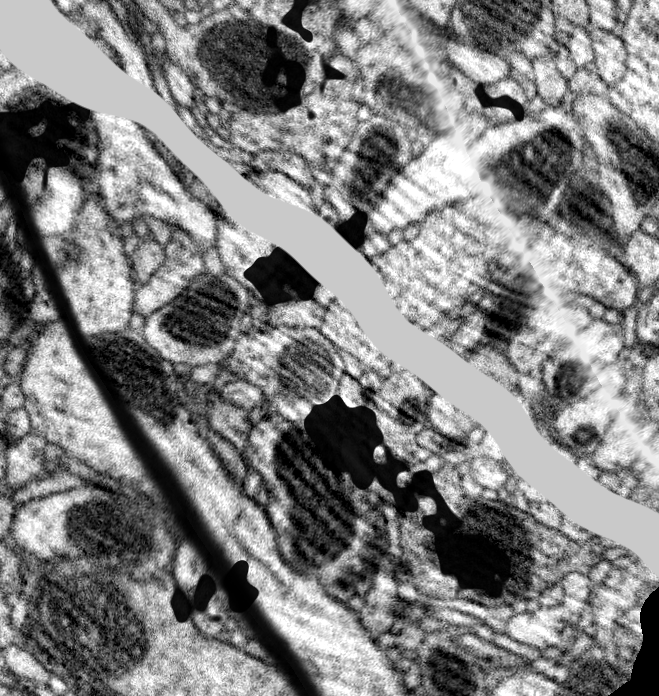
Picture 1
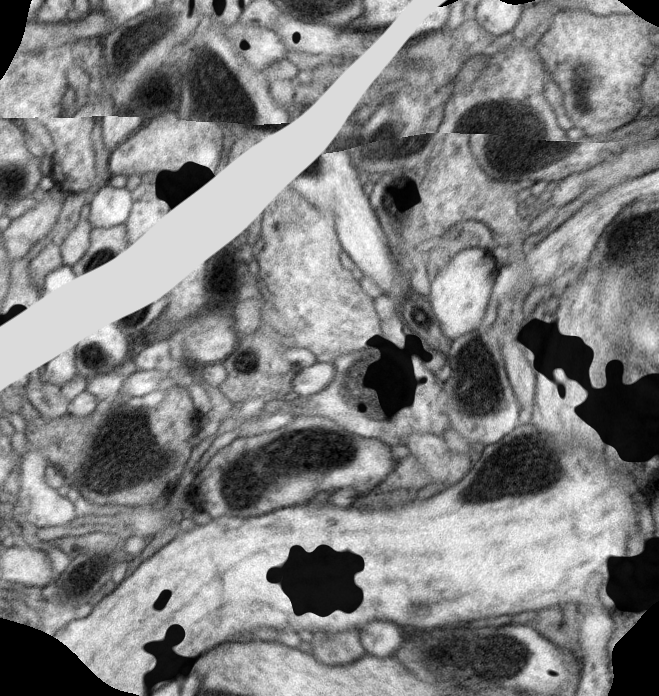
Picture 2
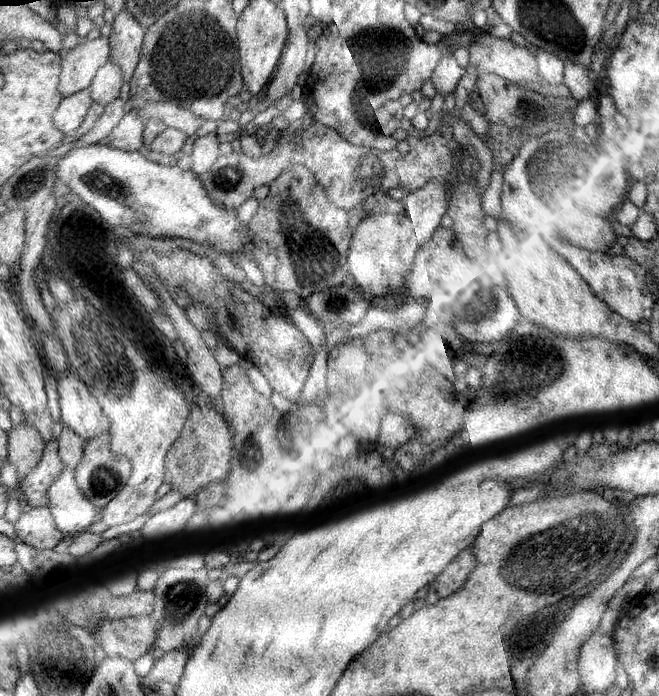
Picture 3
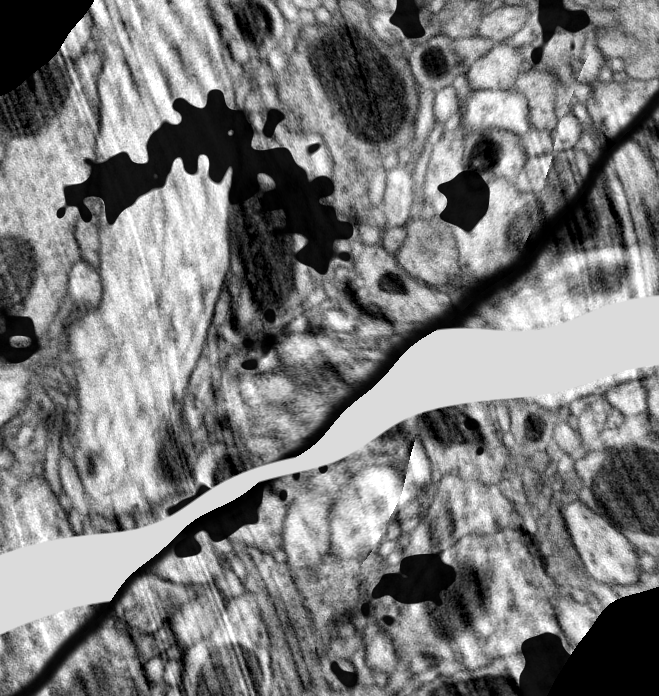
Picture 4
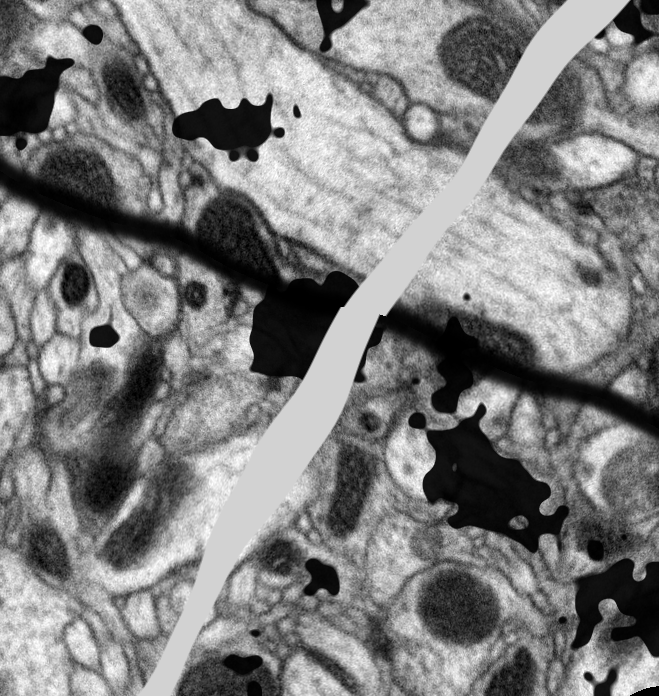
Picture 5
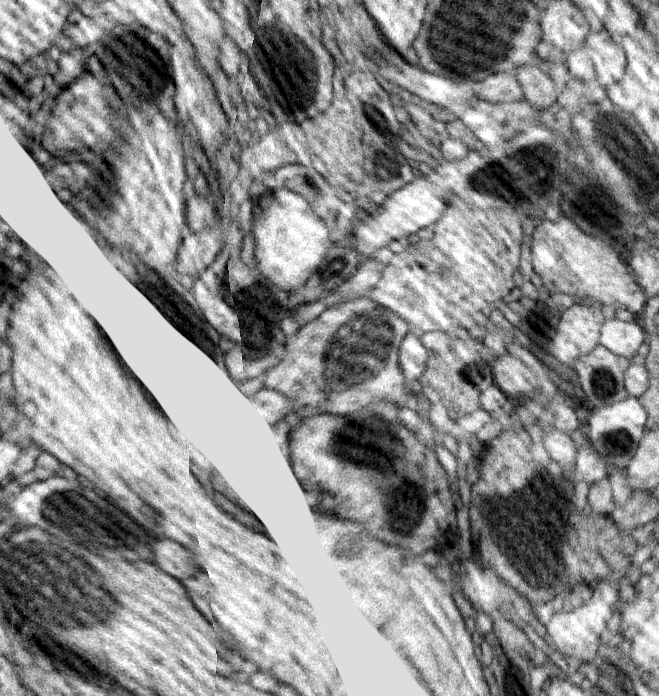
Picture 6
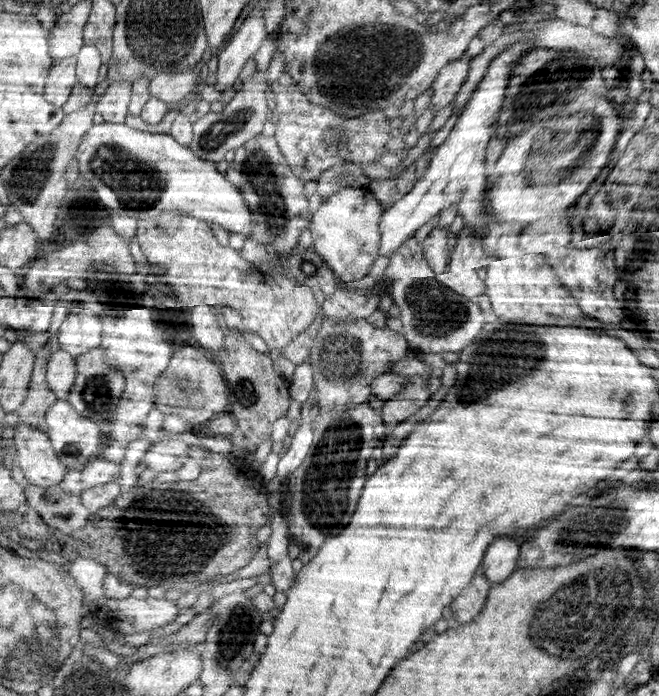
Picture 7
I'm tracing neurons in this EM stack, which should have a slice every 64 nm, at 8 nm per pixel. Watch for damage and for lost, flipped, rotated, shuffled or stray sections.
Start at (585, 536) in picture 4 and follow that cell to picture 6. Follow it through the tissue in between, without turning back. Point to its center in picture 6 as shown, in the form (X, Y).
(393, 0)

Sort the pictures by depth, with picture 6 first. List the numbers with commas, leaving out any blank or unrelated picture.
6, 2, 1, 7, 5, 3, 4

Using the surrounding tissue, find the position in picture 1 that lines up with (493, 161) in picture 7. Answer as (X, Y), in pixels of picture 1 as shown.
(90, 179)

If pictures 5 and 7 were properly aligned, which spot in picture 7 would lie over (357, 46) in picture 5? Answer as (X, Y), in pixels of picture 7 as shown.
(444, 656)

